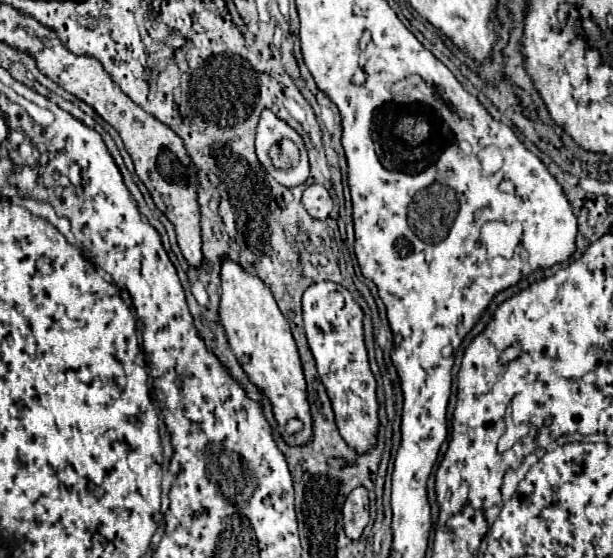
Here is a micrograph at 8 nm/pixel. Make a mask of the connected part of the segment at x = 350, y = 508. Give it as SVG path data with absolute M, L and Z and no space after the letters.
M366 488L352 490L344 504L344 528L348 538L358 540L362 536L362 530L370 520L368 510L370 510L370 500Z

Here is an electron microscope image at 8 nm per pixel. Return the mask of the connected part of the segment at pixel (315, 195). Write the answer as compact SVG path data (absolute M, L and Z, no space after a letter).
M310 184L302 194L302 204L312 218L326 220L332 210L332 198L322 184Z

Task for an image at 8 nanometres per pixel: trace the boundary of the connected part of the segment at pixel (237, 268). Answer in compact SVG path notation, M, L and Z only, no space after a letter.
M222 258L220 262L220 324L232 346L244 372L272 402L276 420L302 420L302 430L296 434L284 434L284 440L294 446L302 446L312 438L312 418L306 400L306 382L298 356L296 342L290 326L282 316L270 288L256 276L246 272L238 262Z

